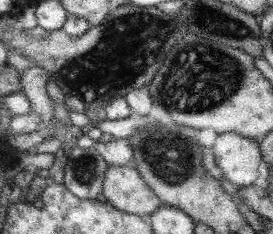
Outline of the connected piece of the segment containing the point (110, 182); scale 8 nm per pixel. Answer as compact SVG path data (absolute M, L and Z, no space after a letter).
M130 165L111 166L105 173L102 193L117 210L146 218L163 205L141 173Z

